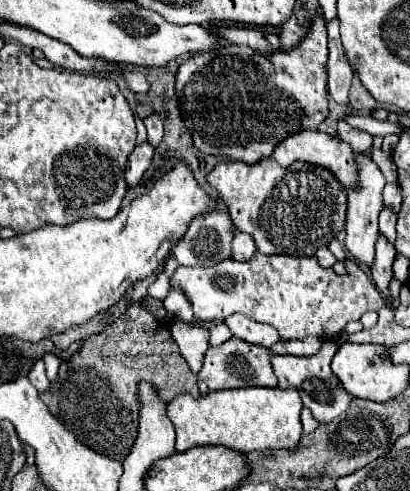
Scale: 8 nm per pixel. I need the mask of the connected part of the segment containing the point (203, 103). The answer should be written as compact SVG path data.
M320 16L314 18L312 30L304 38L304 42L300 42L300 46L290 52L274 52L270 58L264 58L248 46L228 44L224 46L224 50L216 50L216 54L194 54L192 58L188 58L176 72L176 96L182 122L190 130L196 150L202 154L222 154L230 160L254 164L262 158L268 158L276 142L280 142L288 134L302 128L316 130L328 114L326 60L326 22Z

